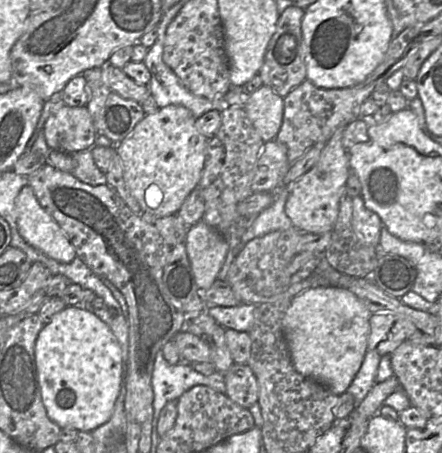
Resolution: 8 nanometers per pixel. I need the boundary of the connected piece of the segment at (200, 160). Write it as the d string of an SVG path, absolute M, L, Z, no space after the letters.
M168 105L154 114L145 115L133 131L115 145L122 161L126 186L144 212L156 217L177 214L184 200L200 182L209 139L198 132L195 123L190 110L181 105Z

